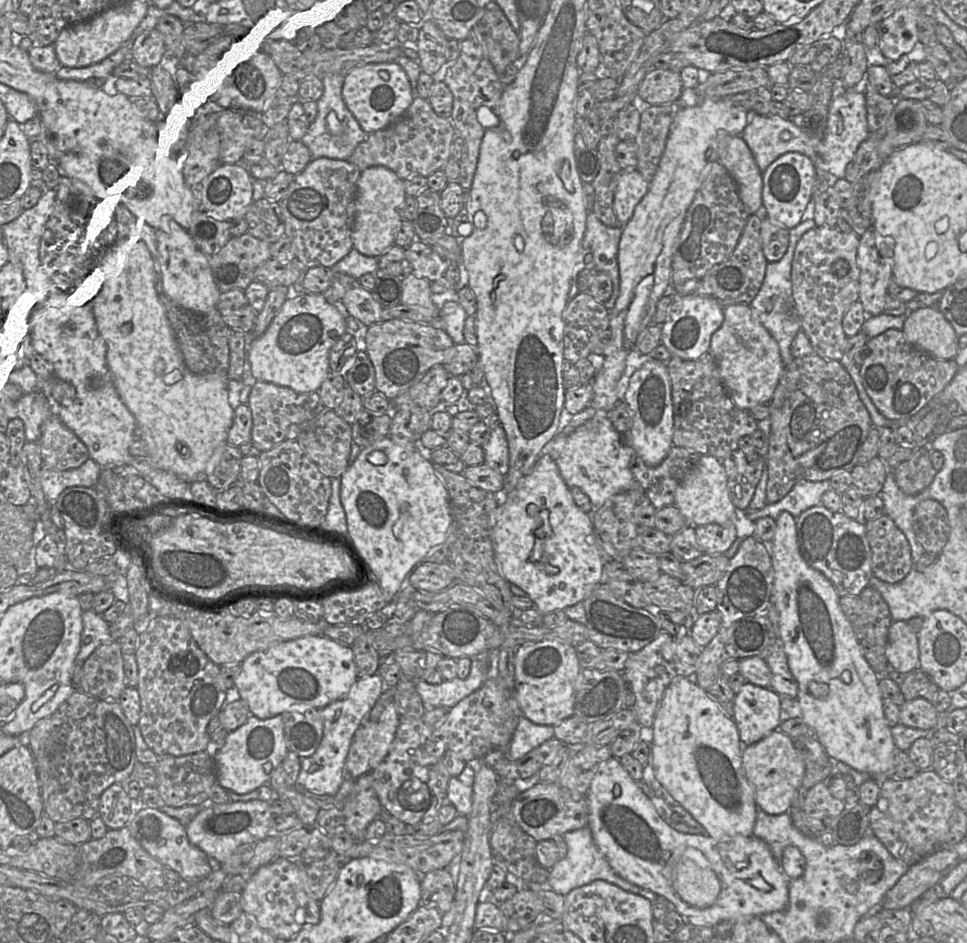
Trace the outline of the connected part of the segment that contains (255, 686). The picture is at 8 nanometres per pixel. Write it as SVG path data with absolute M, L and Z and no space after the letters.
M310 635L250 654L240 664L235 687L252 715L268 719L289 711L322 710L344 698L357 679L352 647L324 635Z

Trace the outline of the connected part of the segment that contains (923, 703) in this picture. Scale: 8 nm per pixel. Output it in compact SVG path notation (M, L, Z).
M925 698L905 700L900 706L899 721L908 727L930 730L937 724L938 718L934 705Z

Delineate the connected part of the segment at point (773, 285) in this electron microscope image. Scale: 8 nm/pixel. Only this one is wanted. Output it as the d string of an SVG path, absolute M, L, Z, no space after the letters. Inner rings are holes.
M809 219L789 230L789 244L785 255L780 261L768 263L763 284L750 304L756 318L776 340L785 367L793 360L792 343L802 329L792 290L791 272L794 253L802 236L815 227L815 220Z

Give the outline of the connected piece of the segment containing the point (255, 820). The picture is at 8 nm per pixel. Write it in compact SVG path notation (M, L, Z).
M254 799L247 802L236 801L232 803L216 804L209 802L202 808L185 827L189 841L207 854L211 859L222 864L222 869L229 875L241 875L243 879L249 879L246 875L246 865L240 867L241 858L236 853L237 849L247 843L257 843L272 835L272 813L269 803Z

